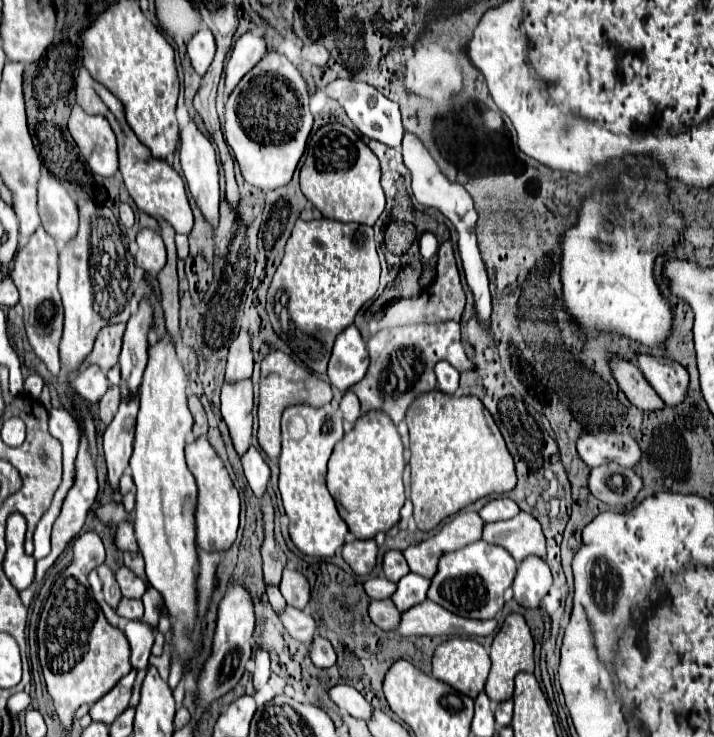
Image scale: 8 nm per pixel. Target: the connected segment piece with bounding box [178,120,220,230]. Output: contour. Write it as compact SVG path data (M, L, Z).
M190 120L188 126L182 128L180 132L182 144L180 144L180 164L182 164L182 172L186 178L186 184L190 188L190 194L198 206L198 210L202 212L204 220L210 224L212 230L218 228L218 206L220 206L220 184L218 184L218 162L216 162L216 154L214 154L214 146L210 144L210 140L196 128L196 124Z

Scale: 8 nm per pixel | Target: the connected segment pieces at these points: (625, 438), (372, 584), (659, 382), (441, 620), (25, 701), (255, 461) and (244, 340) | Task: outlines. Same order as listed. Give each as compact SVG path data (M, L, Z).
M584 432L576 440L576 450L582 462L590 468L608 462L632 468L640 460L640 448L636 440L628 434L618 434L618 432L598 432L598 434Z
M370 578L364 582L364 590L368 598L380 600L380 598L390 598L392 592L396 592L396 584L386 578Z
M636 352L636 360L638 368L656 390L656 394L664 400L664 404L676 406L684 400L688 388L688 372L678 362L642 352Z
M424 600L422 604L412 606L410 610L402 612L402 618L400 618L396 632L400 636L488 636L494 632L496 624L498 624L496 618L492 618L492 620L470 620L470 618L462 618L462 616L448 612L446 608L440 608L432 600Z
M22 691L19 693L23 695L21 696L23 698L18 699L16 695L12 695L8 699L7 708L11 716L18 715L21 711L26 710L31 702L31 698L26 692Z
M252 446L242 456L242 466L244 466L244 474L246 474L246 480L248 480L250 488L252 488L252 492L256 494L258 500L262 500L262 496L266 494L268 482L270 482L270 468L268 468L268 464L260 456L260 452Z
M242 328L238 338L230 346L226 382L234 384L236 380L242 382L248 378L252 378L252 348L250 348L250 336L248 336L246 328Z

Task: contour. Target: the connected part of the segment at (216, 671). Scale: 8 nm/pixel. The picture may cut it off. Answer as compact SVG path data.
M234 582L218 606L218 626L214 634L212 658L206 660L198 680L198 708L206 708L210 702L218 700L240 682L246 662L250 660L250 652L252 652L250 640L252 640L254 628L256 628L256 614L254 614L252 594L248 592L244 584Z

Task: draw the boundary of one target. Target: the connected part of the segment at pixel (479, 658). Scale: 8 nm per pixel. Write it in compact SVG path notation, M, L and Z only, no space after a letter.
M450 638L434 650L432 666L434 678L440 678L470 698L476 698L486 684L490 656L470 638Z

